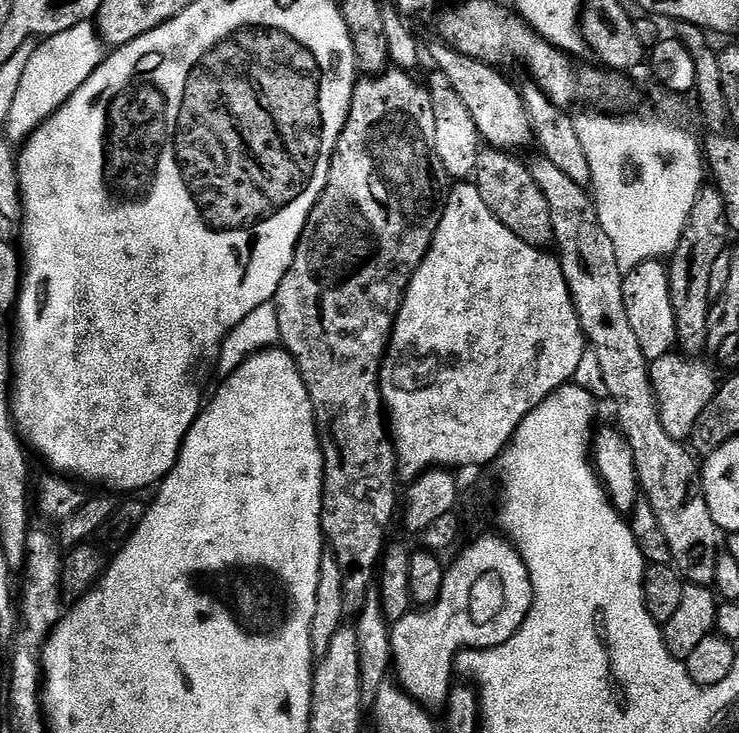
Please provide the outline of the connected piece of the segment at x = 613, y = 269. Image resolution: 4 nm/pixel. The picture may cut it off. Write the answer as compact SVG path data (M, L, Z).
M525 84L522 95L530 114L534 138L538 144L540 142L540 148L548 159L531 161L532 177L534 182L538 182L538 190L546 194L560 269L566 278L584 339L590 345L591 355L592 352L596 355L600 380L609 398L616 403L615 423L634 454L639 491L643 499L650 502L666 534L666 542L670 542L676 571L689 584L711 585L716 579L714 562L722 551L722 533L710 514L710 506L706 506L702 468L697 457L681 441L670 438L670 434L666 434L666 426L662 426L660 404L656 401L648 373L650 362L646 354L642 354L642 346L638 346L630 318L626 318L625 273L618 270L614 246L598 222L596 202L585 187L592 183L590 162L586 162L582 142L578 142L573 117L550 102L538 85Z

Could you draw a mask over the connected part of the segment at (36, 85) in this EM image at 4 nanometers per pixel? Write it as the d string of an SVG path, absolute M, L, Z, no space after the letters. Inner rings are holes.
M92 22L70 26L70 30L62 30L62 34L41 39L22 73L18 95L10 105L10 118L2 125L9 141L16 146L23 145L41 124L47 122L75 94L78 86L82 86L82 82L86 82L86 78L98 70L105 55L106 45Z

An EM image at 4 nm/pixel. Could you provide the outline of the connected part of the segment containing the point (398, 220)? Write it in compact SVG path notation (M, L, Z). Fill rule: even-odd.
M385 70L379 76L364 76L357 79L356 89L352 95L352 108L346 118L346 126L336 143L332 155L332 165L326 178L326 186L314 206L310 210L310 218L300 235L294 258L290 262L290 270L286 270L286 278L276 291L274 301L278 310L278 330L280 344L284 351L296 359L302 378L306 382L306 390L310 394L310 402L314 406L316 429L320 435L320 449L324 455L324 497L322 498L322 530L326 537L327 547L334 554L338 566L342 570L342 590L344 591L344 606L349 613L359 613L364 601L368 599L378 576L378 565L386 547L384 528L392 524L392 515L398 512L398 469L396 467L396 446L392 442L389 425L386 423L384 399L380 396L380 365L384 363L384 355L388 352L388 343L392 340L392 328L396 324L396 315L404 301L404 292L408 283L414 278L418 266L426 258L430 246L434 242L434 234L438 230L438 222L444 213L444 201L450 188L448 171L442 166L442 158L434 150L434 110L432 109L432 94L415 80L408 70Z

